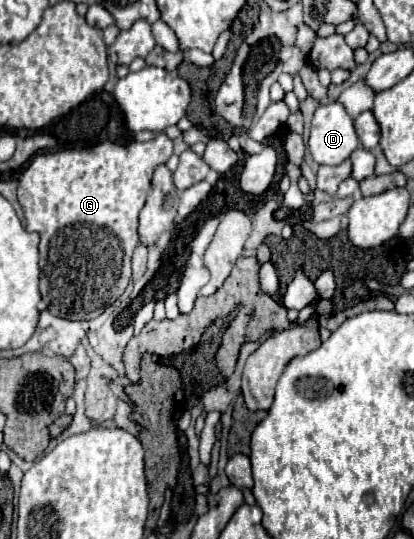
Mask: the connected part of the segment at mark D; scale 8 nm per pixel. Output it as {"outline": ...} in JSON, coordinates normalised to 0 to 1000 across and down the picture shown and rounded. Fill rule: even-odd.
{"outline":[[[821,189],[778,193],[763,204],[744,275],[768,304],[802,308],[826,304],[860,275],[870,275],[855,223],[841,215]]]}

